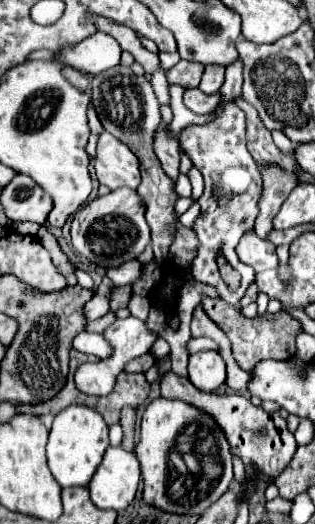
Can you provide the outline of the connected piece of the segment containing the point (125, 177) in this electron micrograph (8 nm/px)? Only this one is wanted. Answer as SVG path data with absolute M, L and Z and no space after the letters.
M102 132L98 138L94 170L100 184L108 186L110 190L116 190L122 186L136 190L140 184L138 158L130 152L126 144L118 142L108 132Z

